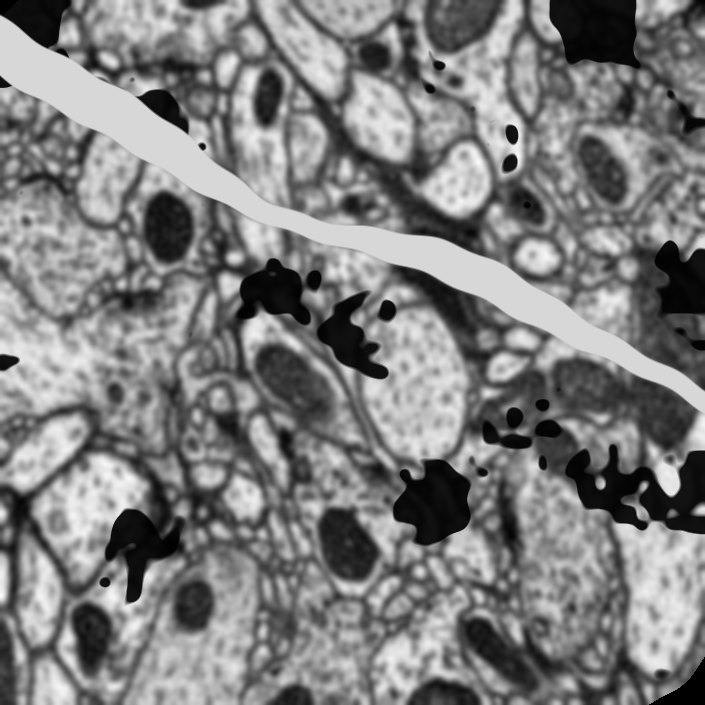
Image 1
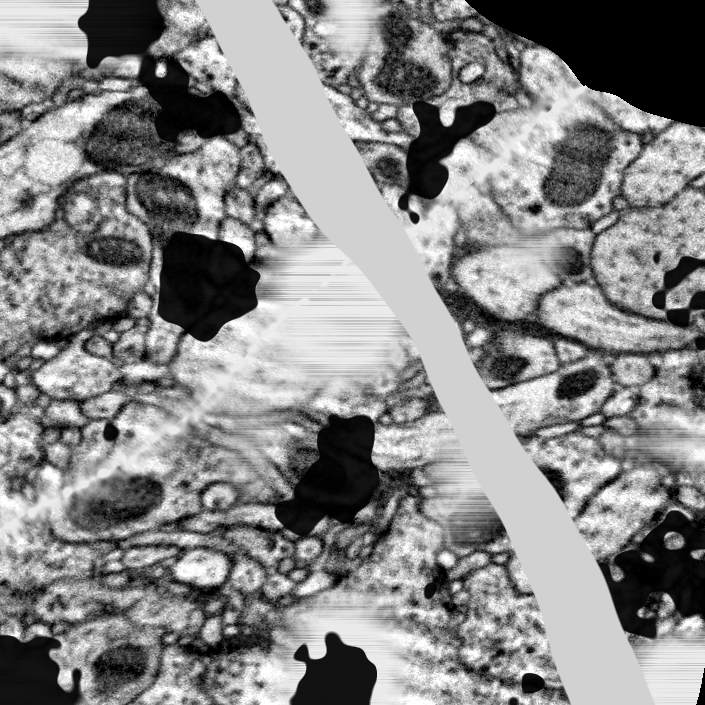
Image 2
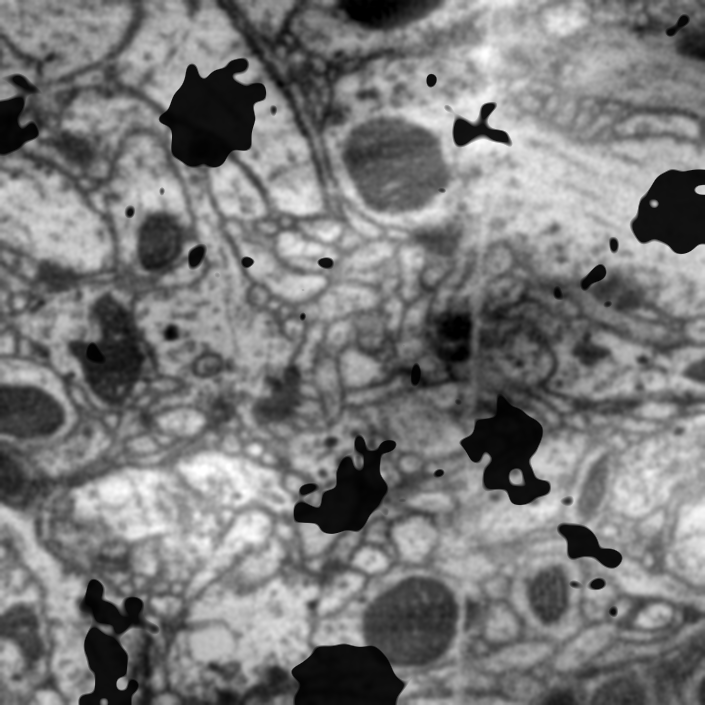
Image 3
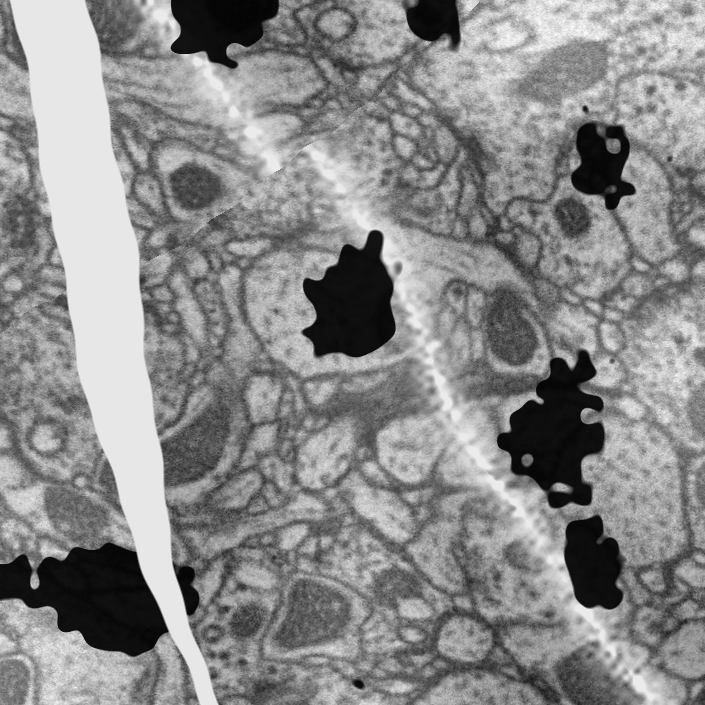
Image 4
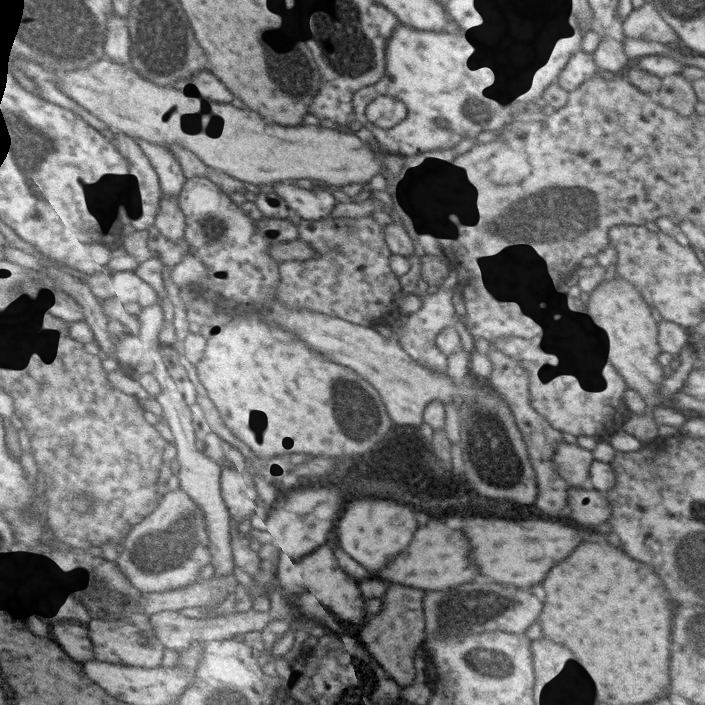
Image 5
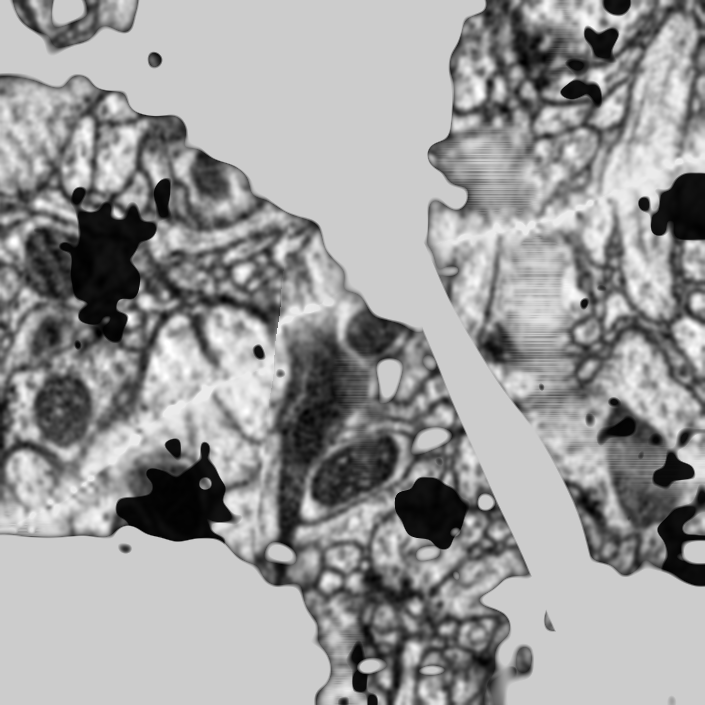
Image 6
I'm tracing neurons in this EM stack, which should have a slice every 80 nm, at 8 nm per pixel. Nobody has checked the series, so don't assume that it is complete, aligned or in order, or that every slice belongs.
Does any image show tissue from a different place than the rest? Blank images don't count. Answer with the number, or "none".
3

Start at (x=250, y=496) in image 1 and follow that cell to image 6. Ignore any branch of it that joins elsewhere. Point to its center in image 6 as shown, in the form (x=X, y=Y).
(x=596, y=239)

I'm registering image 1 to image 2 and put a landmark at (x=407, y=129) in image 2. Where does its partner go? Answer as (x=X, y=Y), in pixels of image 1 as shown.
(x=561, y=183)

